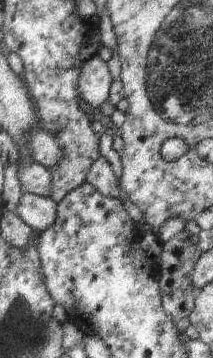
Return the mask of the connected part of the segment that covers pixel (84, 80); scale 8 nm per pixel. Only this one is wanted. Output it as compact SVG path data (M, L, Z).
M97 56L87 58L79 64L77 91L80 99L93 108L99 108L107 100L107 91L111 83L107 64Z

